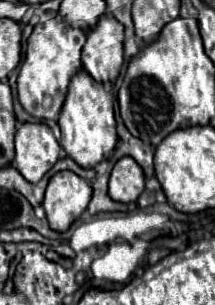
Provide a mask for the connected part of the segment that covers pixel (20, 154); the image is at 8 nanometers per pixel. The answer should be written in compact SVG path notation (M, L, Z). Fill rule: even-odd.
M40 122L20 124L16 130L16 168L28 182L40 182L42 176L56 164L60 144L52 130Z

